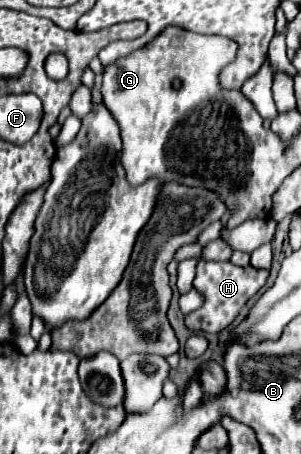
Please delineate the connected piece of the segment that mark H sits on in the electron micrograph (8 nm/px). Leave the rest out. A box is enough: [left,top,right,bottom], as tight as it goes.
[184,261,268,333]

